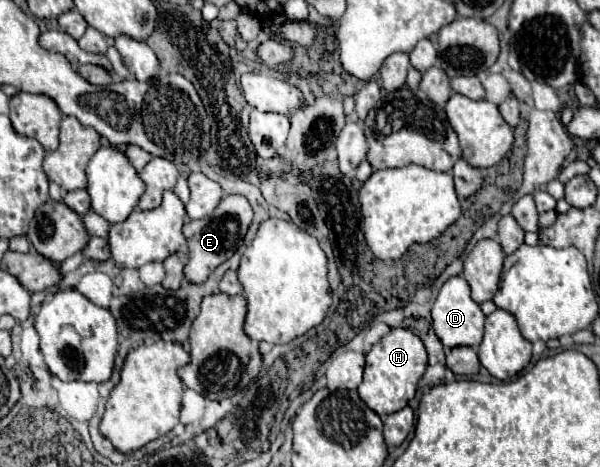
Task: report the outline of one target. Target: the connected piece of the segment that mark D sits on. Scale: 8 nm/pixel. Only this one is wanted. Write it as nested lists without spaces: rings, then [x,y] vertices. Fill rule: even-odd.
[[[461,275],[451,277],[449,281],[445,281],[445,285],[439,291],[437,301],[433,303],[431,315],[433,315],[433,329],[435,329],[437,337],[441,339],[441,343],[445,347],[453,349],[453,347],[467,345],[467,347],[473,347],[475,353],[477,353],[479,343],[483,339],[483,321],[485,321],[485,315],[483,315],[481,307],[471,299],[469,283]]]

